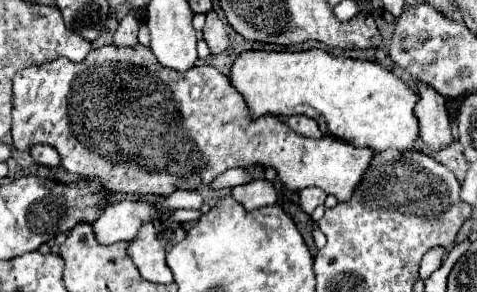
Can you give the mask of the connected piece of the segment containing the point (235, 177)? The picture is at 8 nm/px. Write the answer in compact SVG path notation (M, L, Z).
M232 168L232 170L226 170L222 176L218 176L210 186L212 188L232 188L232 186L238 186L238 184L246 184L252 180L252 174L246 170L246 168Z

